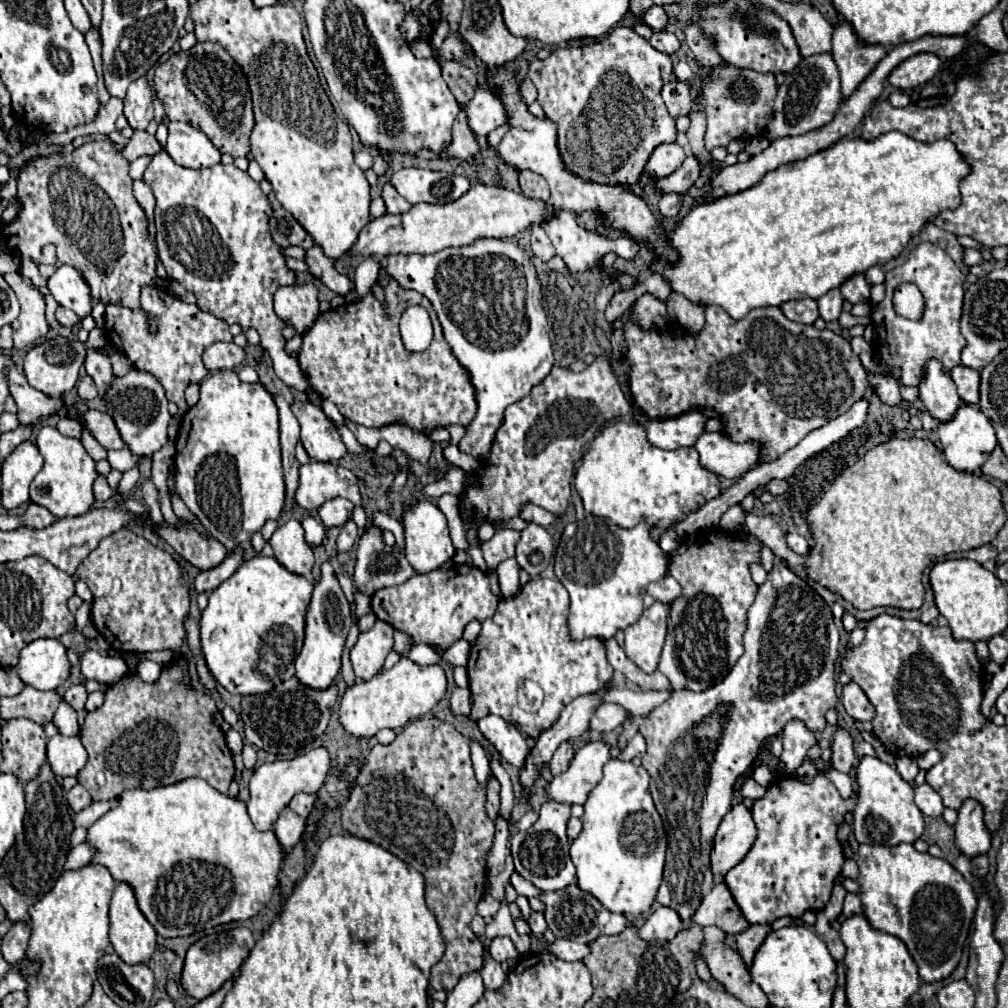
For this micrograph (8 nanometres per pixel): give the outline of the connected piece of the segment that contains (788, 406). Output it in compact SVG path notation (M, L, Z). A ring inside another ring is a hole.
M710 305L704 309L706 325L700 335L688 333L652 333L628 323L624 327L626 337L626 359L632 365L630 393L636 405L650 419L678 417L692 409L714 409L722 415L724 433L738 443L760 441L762 459L772 461L784 451L798 445L810 431L820 429L828 421L846 413L856 401L864 397L868 387L866 369L842 335L824 329L818 331L814 325L800 325L784 317L778 307L752 309L748 317L736 321L724 313L724 309Z

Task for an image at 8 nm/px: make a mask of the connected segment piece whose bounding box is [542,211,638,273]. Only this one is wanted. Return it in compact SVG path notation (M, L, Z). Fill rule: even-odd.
M560 211L552 221L544 223L542 229L548 233L556 255L562 257L562 261L566 263L570 273L584 273L588 271L592 265L596 265L606 253L616 253L622 259L632 259L638 253L638 243L630 237L618 237L618 239L608 239L608 237L600 237L594 233L588 233L586 229L580 229L574 221L574 215L568 211Z

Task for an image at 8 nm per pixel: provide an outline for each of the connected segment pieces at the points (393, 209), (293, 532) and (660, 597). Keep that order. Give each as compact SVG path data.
M384 185L384 191L382 191L382 199L384 199L384 203L386 203L386 209L388 209L388 213L392 213L392 215L402 215L402 213L406 213L406 211L410 211L410 203L404 199L404 197L400 197L398 193L396 193L396 189L392 187L392 185Z
M288 519L286 523L278 525L270 545L274 549L274 557L292 573L304 575L312 579L312 567L314 567L314 553L312 547L304 539L304 527L298 519Z
M666 575L664 579L654 581L652 585L648 585L646 591L648 591L656 601L672 603L672 601L680 595L680 583L678 583L672 575Z

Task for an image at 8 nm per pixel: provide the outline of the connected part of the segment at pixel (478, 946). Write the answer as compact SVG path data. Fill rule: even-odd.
M432 717L408 723L390 745L376 745L370 751L364 767L358 773L354 791L350 793L350 799L342 811L342 825L348 833L376 841L390 853L396 853L402 861L408 861L426 877L426 903L436 915L446 943L444 957L432 967L430 987L434 991L440 991L442 987L452 991L464 975L482 969L482 943L470 929L470 921L474 919L476 905L484 895L484 855L494 837L494 823L488 819L484 803L486 787L482 787L474 777L470 739L466 739L446 721Z

